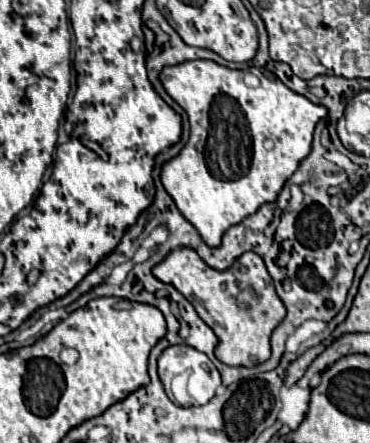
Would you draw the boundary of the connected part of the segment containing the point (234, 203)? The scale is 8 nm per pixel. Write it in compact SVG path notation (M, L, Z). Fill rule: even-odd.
M210 60L182 62L178 66L168 66L160 74L164 90L186 110L190 118L190 140L176 158L164 164L162 184L182 216L200 232L202 240L212 248L218 248L222 244L222 236L230 226L236 226L250 214L258 212L262 204L278 200L278 194L288 178L310 154L316 124L328 116L328 110L324 106L312 104L308 98L292 92L272 74L258 72L258 78L260 86L248 88L244 84L244 72L218 66ZM266 140L272 142L270 150L264 144Z

